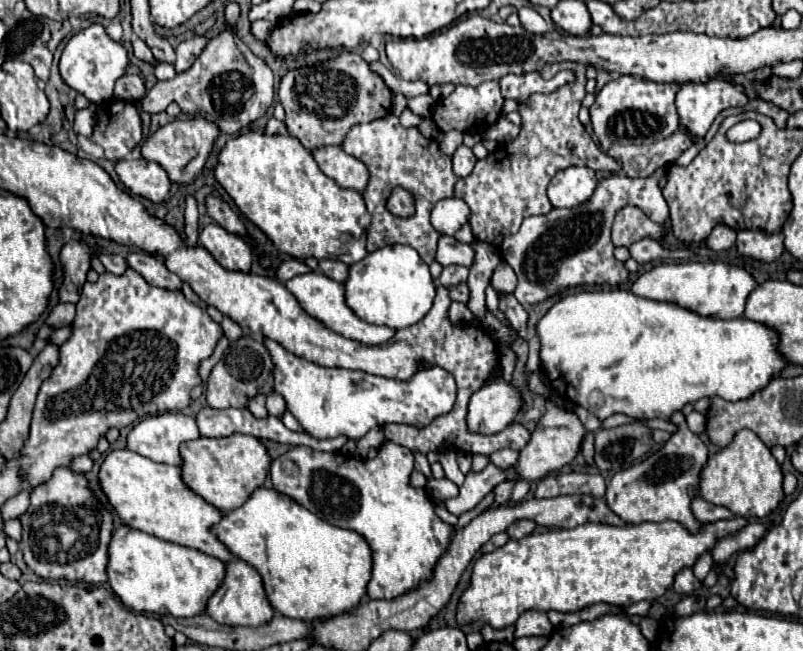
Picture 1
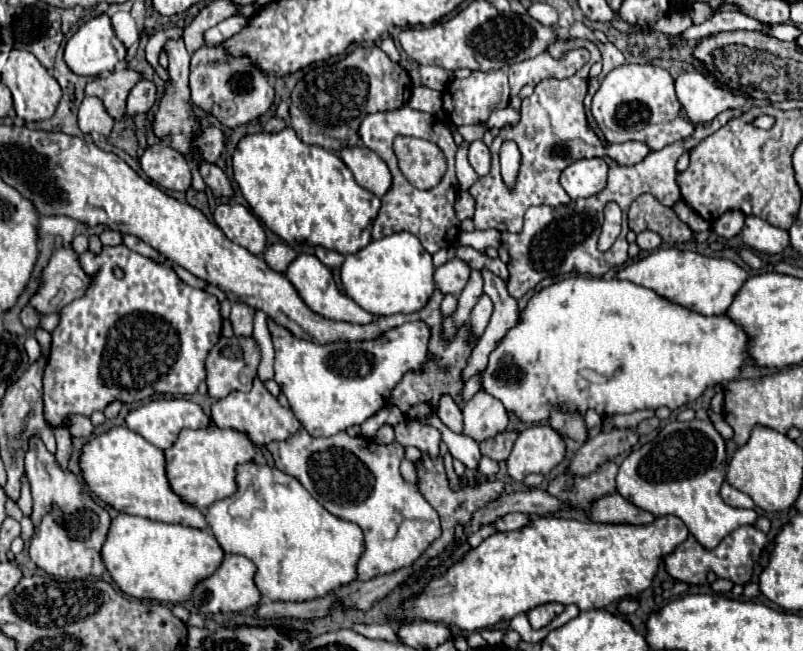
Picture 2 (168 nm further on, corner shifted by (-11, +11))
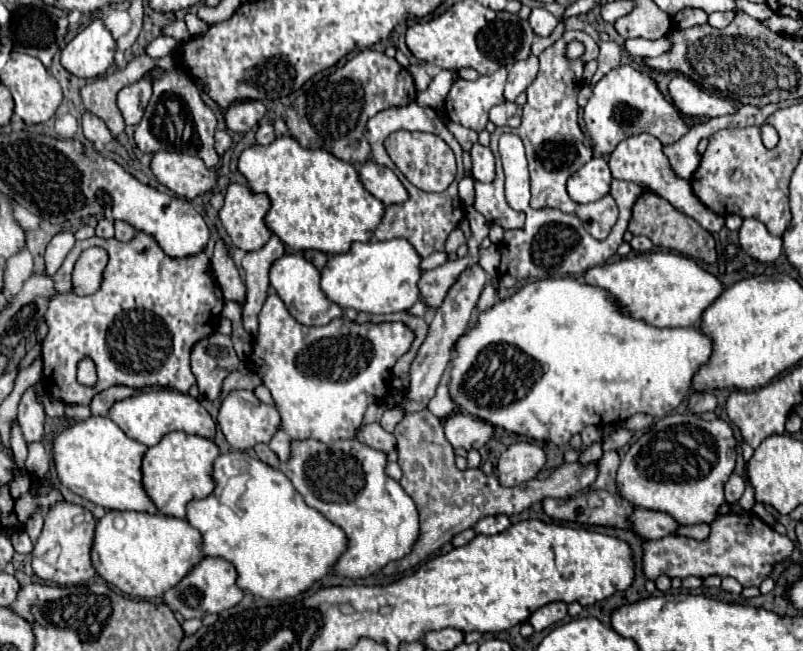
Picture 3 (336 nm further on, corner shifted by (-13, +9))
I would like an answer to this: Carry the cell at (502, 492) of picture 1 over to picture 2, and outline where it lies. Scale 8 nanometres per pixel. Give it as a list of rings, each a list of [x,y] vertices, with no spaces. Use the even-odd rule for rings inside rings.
[[[548,424],[530,426],[518,434],[514,448],[506,460],[510,478],[522,482],[528,474],[548,474],[564,458],[566,446],[558,432]]]

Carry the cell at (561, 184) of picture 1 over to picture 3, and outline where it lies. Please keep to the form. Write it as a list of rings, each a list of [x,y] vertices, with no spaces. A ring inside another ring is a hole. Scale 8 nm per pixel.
[[[592,158],[568,178],[568,194],[578,204],[600,200],[610,190],[610,168],[604,158]]]

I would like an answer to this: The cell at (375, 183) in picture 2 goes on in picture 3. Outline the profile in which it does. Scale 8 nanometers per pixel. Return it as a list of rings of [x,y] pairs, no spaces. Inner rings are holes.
[[[368,158],[364,164],[358,166],[358,174],[364,188],[380,202],[384,202],[384,206],[400,204],[408,198],[408,192],[398,180],[398,176],[390,168],[374,162],[372,158]]]

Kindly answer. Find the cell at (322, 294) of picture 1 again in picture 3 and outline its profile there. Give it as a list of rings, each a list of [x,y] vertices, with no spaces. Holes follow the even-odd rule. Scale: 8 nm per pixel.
[[[286,254],[270,268],[270,286],[284,300],[290,314],[304,326],[326,326],[330,320],[344,316],[344,310],[334,304],[320,288],[320,270],[314,268],[302,254]]]

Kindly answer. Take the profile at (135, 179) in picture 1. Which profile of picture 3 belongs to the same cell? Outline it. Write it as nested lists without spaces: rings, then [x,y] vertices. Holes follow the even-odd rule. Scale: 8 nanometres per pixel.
[[[156,152],[150,170],[168,190],[188,200],[206,194],[216,182],[214,172],[200,158],[184,152]]]

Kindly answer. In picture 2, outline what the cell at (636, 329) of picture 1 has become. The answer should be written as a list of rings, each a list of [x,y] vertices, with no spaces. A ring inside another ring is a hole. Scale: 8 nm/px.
[[[572,276],[560,282],[554,282],[542,290],[538,290],[526,304],[524,310],[520,310],[518,316],[518,324],[512,326],[506,336],[496,344],[496,348],[490,352],[488,356],[488,364],[482,370],[482,388],[484,392],[488,392],[490,396],[494,396],[496,400],[500,400],[506,408],[508,414],[514,414],[520,422],[526,424],[540,424],[544,420],[550,418],[550,412],[554,408],[560,408],[562,412],[578,412],[580,416],[586,414],[588,408],[596,410],[600,416],[614,416],[614,414],[630,414],[636,410],[656,410],[660,406],[668,406],[670,410],[678,410],[684,408],[686,404],[694,402],[704,390],[706,386],[714,386],[714,384],[724,384],[730,382],[734,378],[738,378],[742,364],[748,362],[748,352],[746,352],[746,334],[744,330],[740,330],[740,326],[736,326],[730,318],[726,316],[702,316],[696,314],[688,308],[676,306],[672,302],[668,302],[666,298],[660,298],[656,292],[636,286],[632,282],[626,280],[604,280],[604,278],[584,278],[584,276]]]

